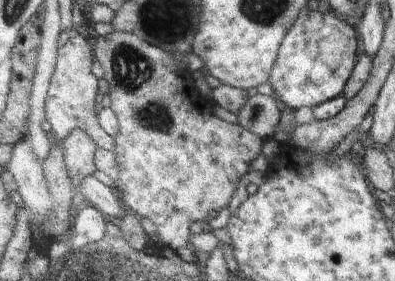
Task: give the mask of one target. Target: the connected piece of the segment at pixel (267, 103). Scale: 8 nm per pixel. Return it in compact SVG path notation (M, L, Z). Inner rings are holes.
M267 95L251 96L248 105L238 114L240 123L265 139L274 138L282 121L281 101Z

